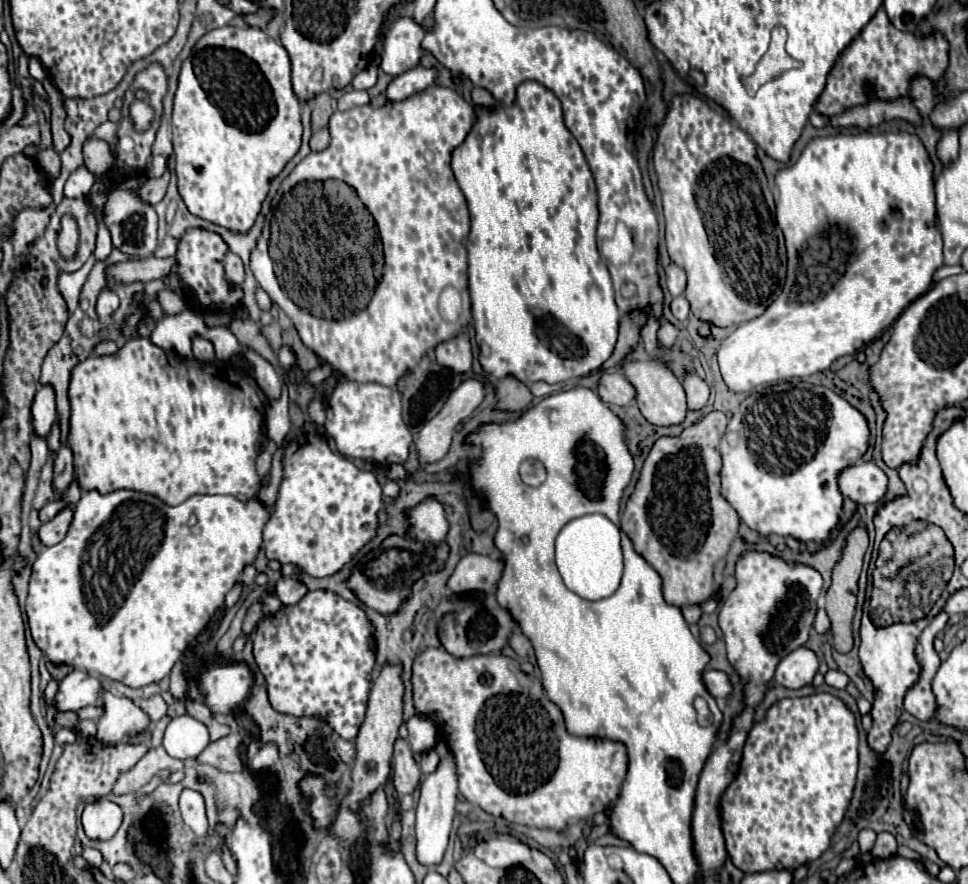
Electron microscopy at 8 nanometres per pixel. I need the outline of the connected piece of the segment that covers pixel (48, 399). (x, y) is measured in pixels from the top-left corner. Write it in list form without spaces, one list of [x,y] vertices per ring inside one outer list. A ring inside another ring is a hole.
[[[40,386],[32,402],[32,430],[36,436],[46,438],[56,420],[54,390],[50,386]]]

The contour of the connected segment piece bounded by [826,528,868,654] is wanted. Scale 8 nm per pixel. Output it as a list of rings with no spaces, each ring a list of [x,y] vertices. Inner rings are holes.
[[[854,528],[848,538],[846,546],[842,548],[840,560],[832,568],[832,584],[826,590],[826,614],[832,622],[832,636],[834,636],[834,648],[842,654],[852,650],[852,616],[856,608],[856,592],[858,592],[858,576],[862,570],[862,558],[868,548],[868,532],[866,528]]]

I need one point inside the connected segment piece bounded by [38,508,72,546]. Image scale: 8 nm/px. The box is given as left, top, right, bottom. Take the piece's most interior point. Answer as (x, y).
(51, 533)

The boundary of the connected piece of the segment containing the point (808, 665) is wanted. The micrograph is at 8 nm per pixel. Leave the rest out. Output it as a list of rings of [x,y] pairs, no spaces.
[[[800,646],[786,658],[782,658],[782,662],[776,668],[774,680],[786,688],[802,688],[812,682],[816,672],[818,672],[816,654],[810,648]]]

